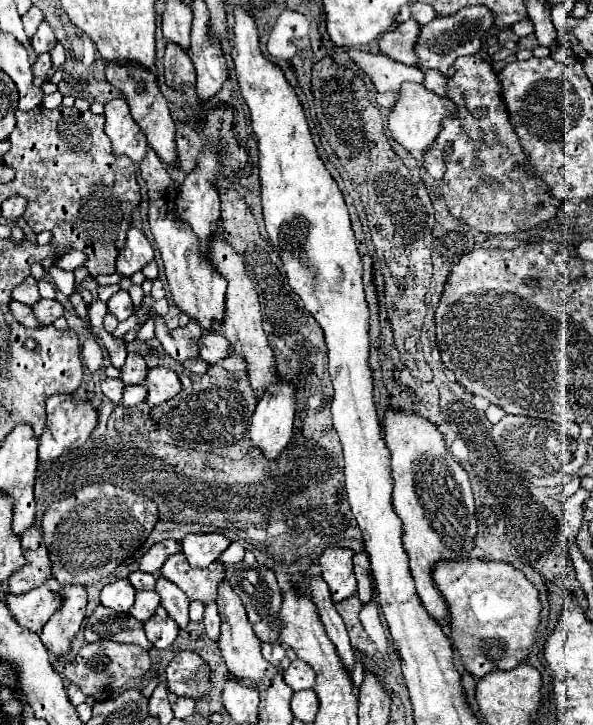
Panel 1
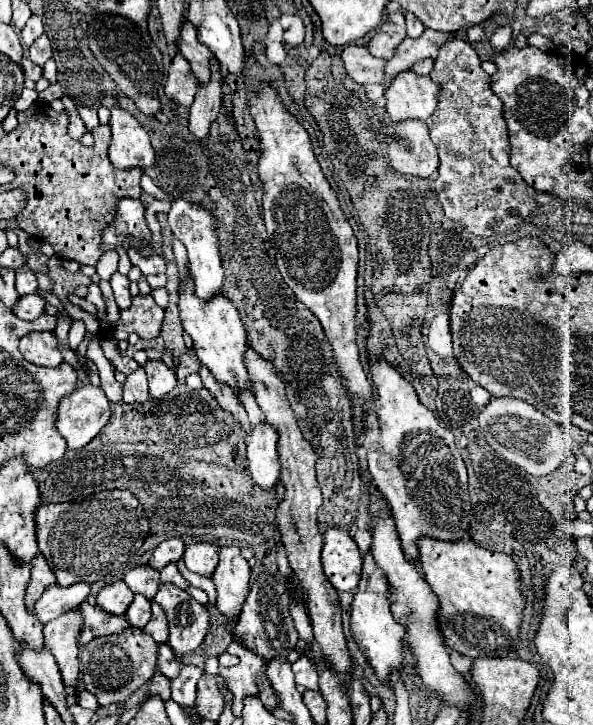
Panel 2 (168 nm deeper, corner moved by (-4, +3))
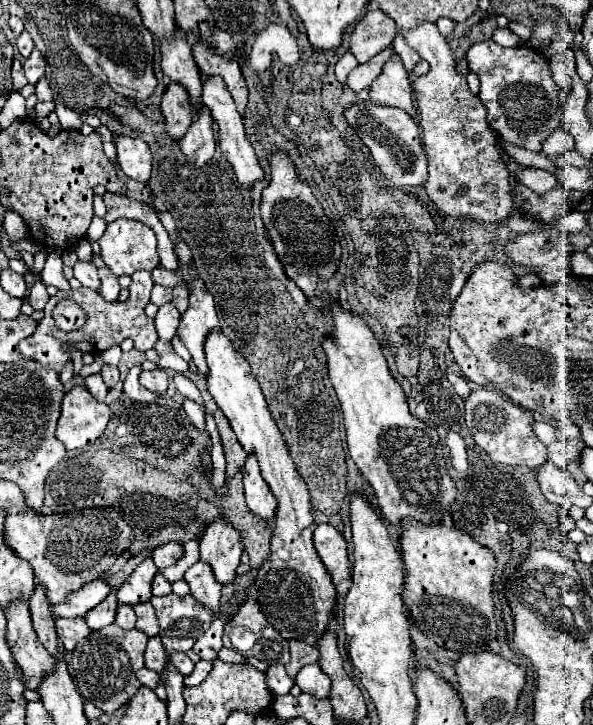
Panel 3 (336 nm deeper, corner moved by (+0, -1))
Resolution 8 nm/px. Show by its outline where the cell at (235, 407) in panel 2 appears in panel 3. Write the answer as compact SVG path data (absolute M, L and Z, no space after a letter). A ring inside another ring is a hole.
M216 410L214 412L214 420L216 420L216 426L218 426L218 432L220 432L220 440L222 440L222 448L224 448L224 456L226 459L226 481L225 484L216 490L216 497L221 498L228 491L229 480L236 474L236 470L242 468L244 460L246 460L246 450L242 448L242 444L238 442L228 418Z

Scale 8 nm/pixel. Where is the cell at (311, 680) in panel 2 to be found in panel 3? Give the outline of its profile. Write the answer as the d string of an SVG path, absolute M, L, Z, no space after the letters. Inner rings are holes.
M306 664L296 676L296 684L302 688L302 692L314 698L328 698L330 694L330 678L320 670L318 664Z

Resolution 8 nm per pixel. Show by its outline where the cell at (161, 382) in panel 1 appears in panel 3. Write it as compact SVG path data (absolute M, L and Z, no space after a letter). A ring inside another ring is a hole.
M160 368L152 370L152 372L142 372L140 374L140 384L150 390L150 392L156 392L156 394L162 394L166 392L168 388L168 374Z

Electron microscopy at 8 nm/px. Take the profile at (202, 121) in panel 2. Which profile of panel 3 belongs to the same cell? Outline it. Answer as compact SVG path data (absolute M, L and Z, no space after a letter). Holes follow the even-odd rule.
M202 106L202 110L196 114L192 126L178 140L178 144L188 162L192 162L194 166L204 166L208 164L208 160L212 160L216 142L212 134L212 112L206 106Z

